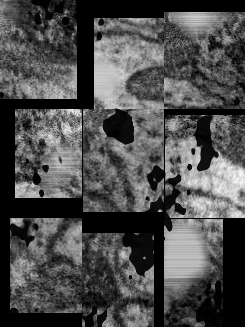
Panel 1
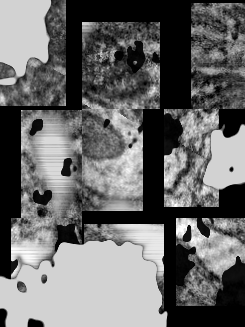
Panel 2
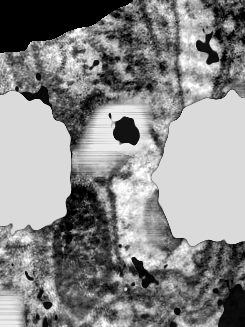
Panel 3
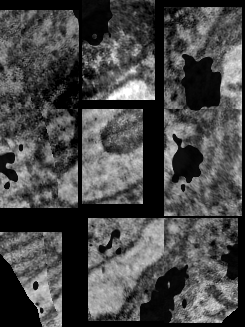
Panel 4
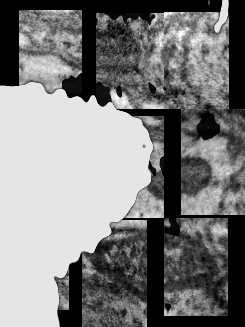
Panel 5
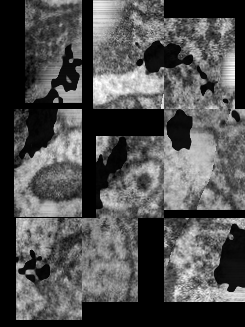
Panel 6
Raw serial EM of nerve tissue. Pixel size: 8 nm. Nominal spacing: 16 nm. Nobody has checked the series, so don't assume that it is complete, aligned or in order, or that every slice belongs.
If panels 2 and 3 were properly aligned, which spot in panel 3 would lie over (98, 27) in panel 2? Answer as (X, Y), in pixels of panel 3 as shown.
(51, 258)

